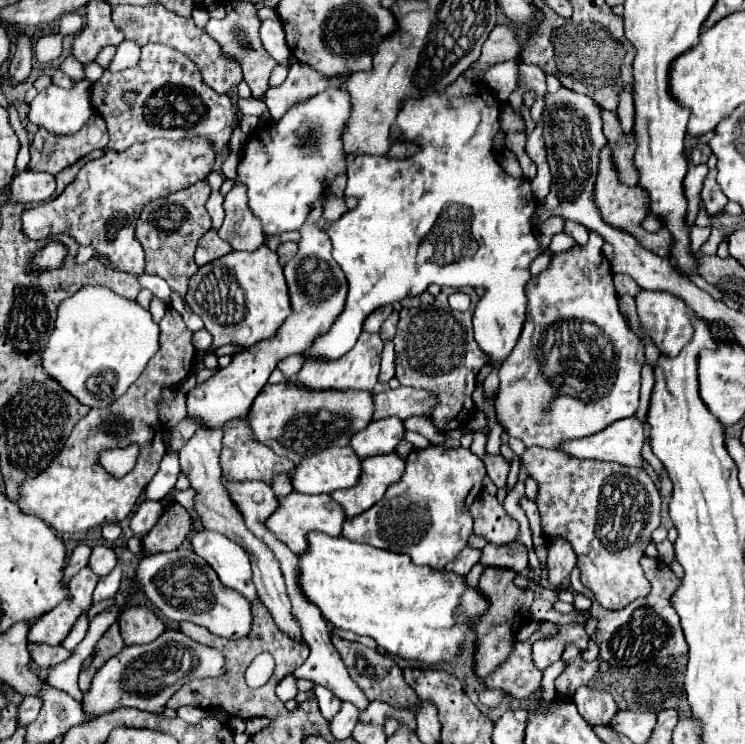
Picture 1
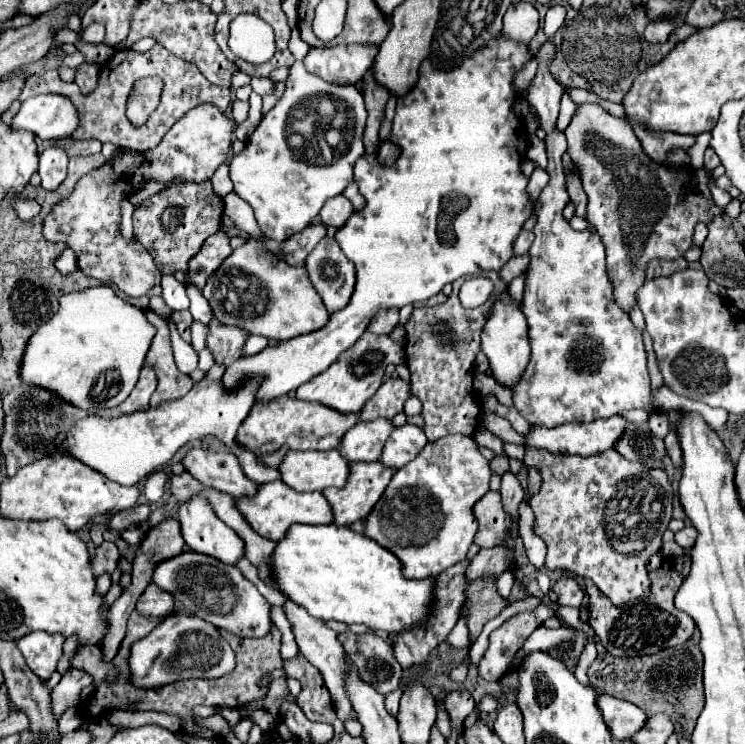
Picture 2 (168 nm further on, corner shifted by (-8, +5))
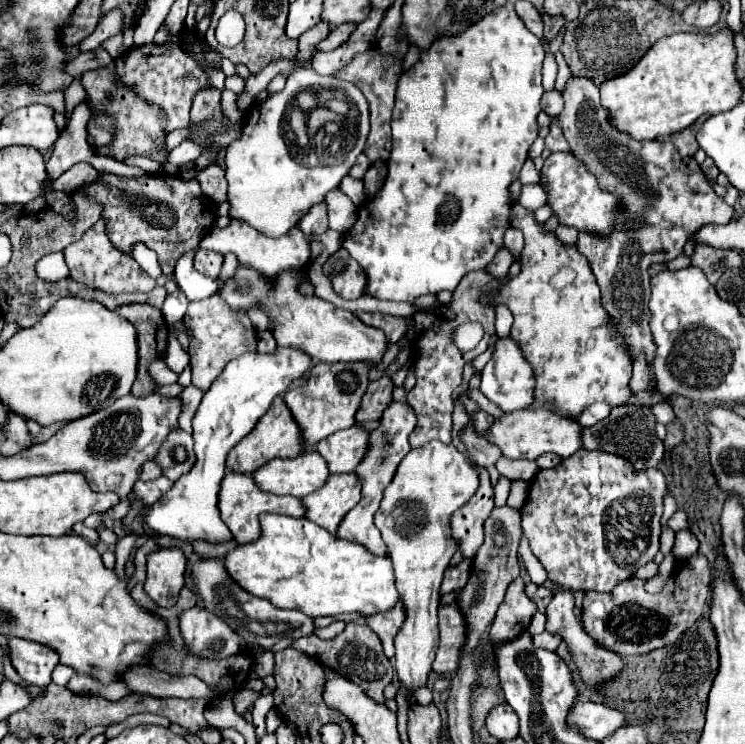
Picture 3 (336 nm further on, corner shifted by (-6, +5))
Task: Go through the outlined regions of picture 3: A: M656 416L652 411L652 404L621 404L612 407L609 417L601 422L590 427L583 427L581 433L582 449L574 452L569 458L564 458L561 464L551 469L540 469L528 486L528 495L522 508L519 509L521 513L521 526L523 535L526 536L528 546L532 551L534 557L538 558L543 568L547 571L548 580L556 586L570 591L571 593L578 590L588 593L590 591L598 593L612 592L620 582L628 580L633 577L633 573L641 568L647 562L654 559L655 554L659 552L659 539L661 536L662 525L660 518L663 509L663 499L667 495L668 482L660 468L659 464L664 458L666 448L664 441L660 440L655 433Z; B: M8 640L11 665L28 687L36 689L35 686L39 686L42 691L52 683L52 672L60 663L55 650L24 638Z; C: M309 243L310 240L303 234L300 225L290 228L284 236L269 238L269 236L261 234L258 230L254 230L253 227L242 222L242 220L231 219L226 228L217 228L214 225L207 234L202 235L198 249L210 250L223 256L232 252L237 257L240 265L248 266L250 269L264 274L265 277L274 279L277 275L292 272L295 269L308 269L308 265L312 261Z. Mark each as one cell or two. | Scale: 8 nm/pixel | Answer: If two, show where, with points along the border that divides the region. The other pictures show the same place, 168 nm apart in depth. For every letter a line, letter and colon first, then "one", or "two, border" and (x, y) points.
A: two, border (582, 449), (598, 449), (622, 455), (638, 468), (657, 468)
B: one
C: one

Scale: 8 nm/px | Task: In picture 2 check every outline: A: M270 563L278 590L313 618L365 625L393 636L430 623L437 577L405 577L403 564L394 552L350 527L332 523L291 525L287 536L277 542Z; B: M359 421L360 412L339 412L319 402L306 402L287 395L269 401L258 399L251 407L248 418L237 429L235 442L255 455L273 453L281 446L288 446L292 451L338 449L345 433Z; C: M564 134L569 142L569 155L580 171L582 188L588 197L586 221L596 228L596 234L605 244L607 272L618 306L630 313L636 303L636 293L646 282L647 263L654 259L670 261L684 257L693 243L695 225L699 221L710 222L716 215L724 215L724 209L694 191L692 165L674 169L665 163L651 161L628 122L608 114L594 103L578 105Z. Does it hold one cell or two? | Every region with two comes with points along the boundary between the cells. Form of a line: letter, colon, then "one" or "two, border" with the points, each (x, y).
A: one
B: one
C: one

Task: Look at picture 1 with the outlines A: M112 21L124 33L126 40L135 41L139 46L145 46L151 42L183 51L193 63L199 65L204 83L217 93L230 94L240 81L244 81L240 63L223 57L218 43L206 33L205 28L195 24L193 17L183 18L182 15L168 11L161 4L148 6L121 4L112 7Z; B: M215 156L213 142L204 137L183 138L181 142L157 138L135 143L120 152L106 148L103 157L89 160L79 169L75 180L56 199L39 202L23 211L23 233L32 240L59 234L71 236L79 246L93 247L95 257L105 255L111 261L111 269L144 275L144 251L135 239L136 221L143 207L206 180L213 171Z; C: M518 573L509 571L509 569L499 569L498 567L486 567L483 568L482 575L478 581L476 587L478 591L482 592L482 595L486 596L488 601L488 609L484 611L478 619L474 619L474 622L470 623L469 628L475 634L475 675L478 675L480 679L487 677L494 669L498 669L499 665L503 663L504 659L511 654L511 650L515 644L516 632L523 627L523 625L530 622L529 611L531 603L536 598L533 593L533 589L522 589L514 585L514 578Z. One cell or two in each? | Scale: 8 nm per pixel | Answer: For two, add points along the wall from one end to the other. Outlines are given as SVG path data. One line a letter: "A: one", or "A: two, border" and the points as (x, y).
A: one
B: one
C: one

